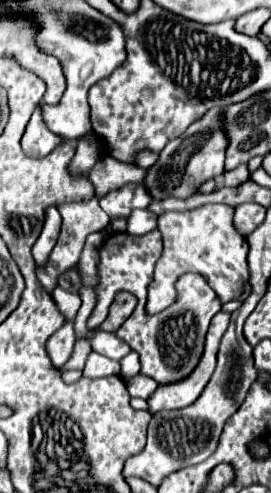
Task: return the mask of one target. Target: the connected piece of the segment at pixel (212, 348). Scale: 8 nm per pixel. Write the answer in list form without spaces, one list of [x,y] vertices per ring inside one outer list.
[[[220,311],[213,317],[199,367],[193,371],[191,377],[187,377],[183,381],[167,385],[167,387],[157,387],[157,391],[149,397],[149,407],[151,407],[149,411],[151,413],[163,411],[163,409],[183,409],[199,398],[213,375],[219,341],[223,337],[229,321],[230,314],[224,311]]]

